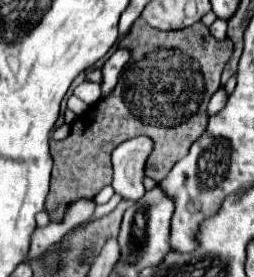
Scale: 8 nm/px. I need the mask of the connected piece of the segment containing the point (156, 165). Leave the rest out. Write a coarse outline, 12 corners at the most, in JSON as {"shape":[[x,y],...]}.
{"shape":[[143,19],[115,91],[51,141],[45,209],[111,185],[111,151],[155,141],[161,181],[207,129],[233,41]]}

